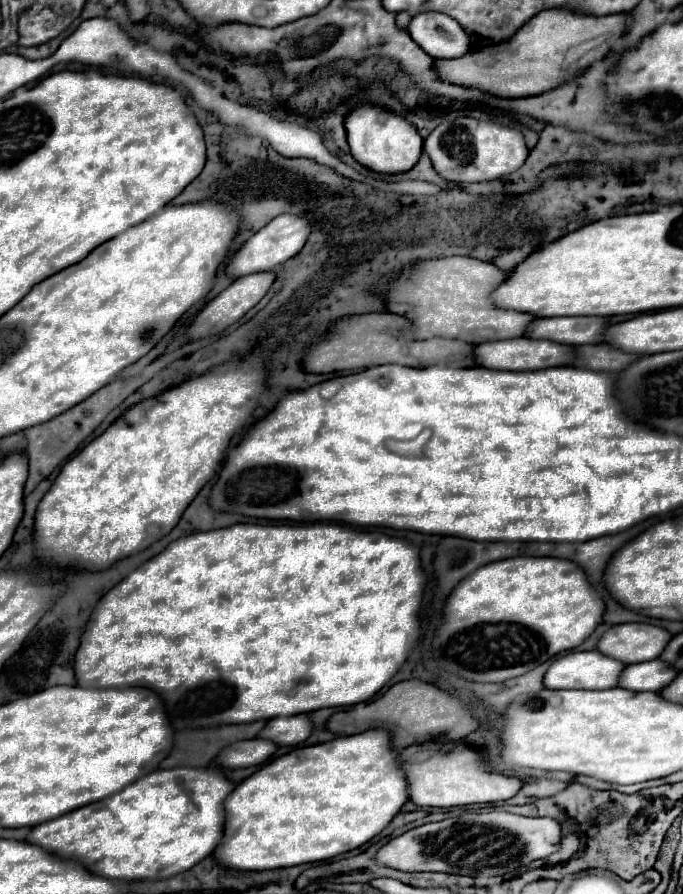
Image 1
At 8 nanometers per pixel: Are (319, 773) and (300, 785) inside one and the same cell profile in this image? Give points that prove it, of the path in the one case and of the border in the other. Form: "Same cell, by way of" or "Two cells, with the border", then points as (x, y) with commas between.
Same cell, by way of (311, 779)

